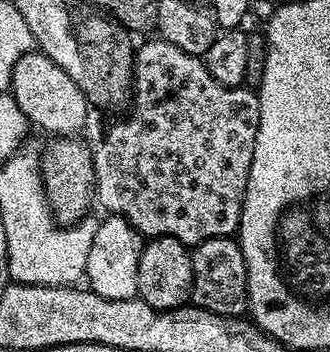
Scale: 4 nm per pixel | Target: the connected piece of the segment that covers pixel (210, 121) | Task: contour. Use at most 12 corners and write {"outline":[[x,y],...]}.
{"outline":[[163,40],[94,146],[145,239],[235,235],[260,123]]}

